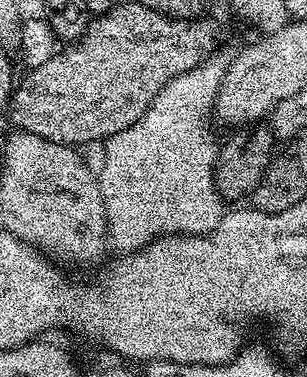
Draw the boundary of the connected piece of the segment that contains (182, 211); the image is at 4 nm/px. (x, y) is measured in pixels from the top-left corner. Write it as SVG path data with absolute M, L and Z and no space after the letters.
M212 55L193 71L177 75L153 99L153 103L125 131L108 137L103 149L103 166L97 169L99 190L107 212L107 232L110 244L142 247L156 237L168 235L206 235L223 221L225 202L215 190L215 162L217 143L211 134L213 106L223 76L227 74L228 62L219 55Z

